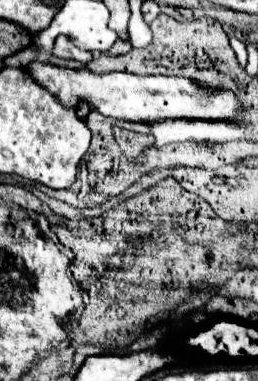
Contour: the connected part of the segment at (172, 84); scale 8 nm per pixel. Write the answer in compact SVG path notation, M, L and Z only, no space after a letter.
M33 61L27 65L29 75L51 91L59 103L67 109L77 109L79 103L87 103L91 109L99 111L105 117L117 117L125 121L163 121L163 119L229 119L241 113L241 103L231 95L231 91L217 91L209 93L199 87L195 81L185 77L139 77L131 73L107 73L97 75L85 69L71 69L71 67L57 67L51 63Z

